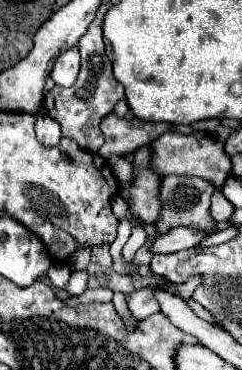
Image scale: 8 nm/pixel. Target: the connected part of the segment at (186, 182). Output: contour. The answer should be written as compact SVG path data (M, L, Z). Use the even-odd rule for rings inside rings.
M168 175L162 179L160 189L160 201L162 201L162 217L156 221L156 229L166 233L172 227L198 227L204 231L212 231L216 221L210 217L210 197L214 193L214 187L210 181L192 177L192 175Z

